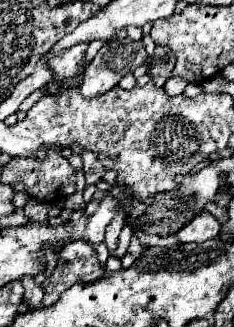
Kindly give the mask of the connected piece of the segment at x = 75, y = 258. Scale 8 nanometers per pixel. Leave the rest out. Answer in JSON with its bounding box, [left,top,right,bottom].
[43,243,103,305]

